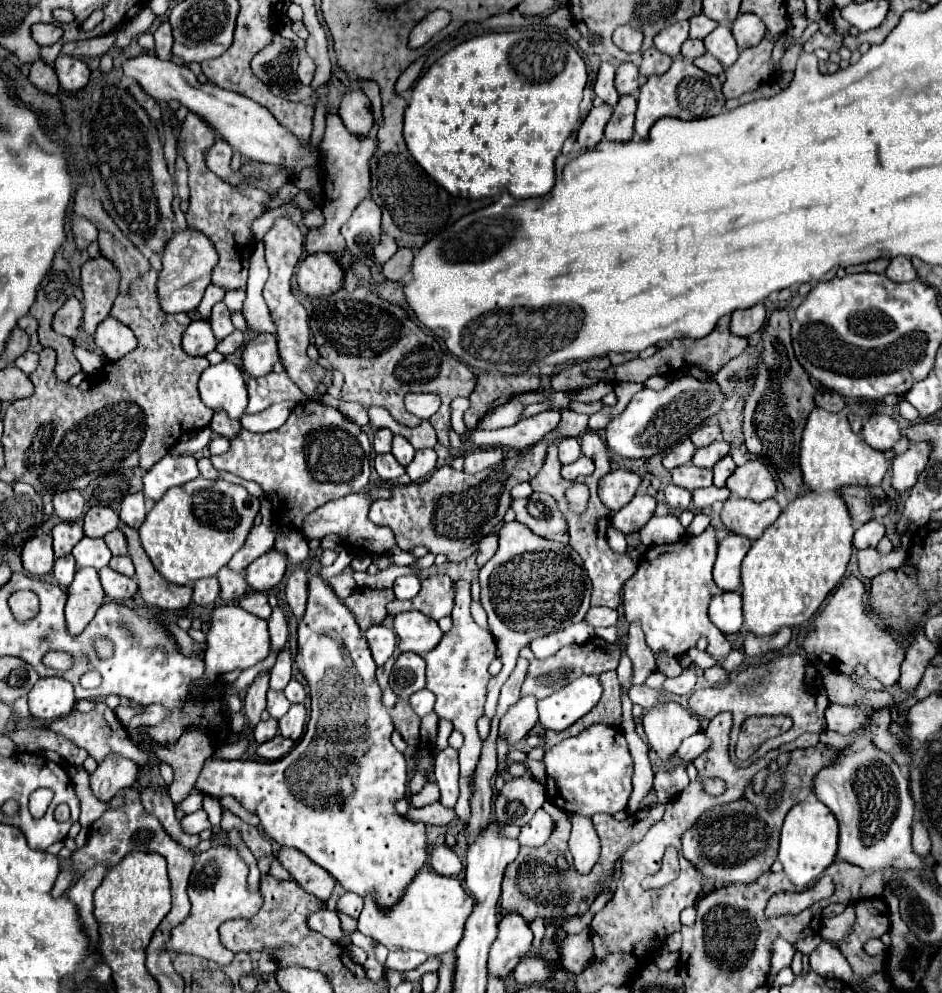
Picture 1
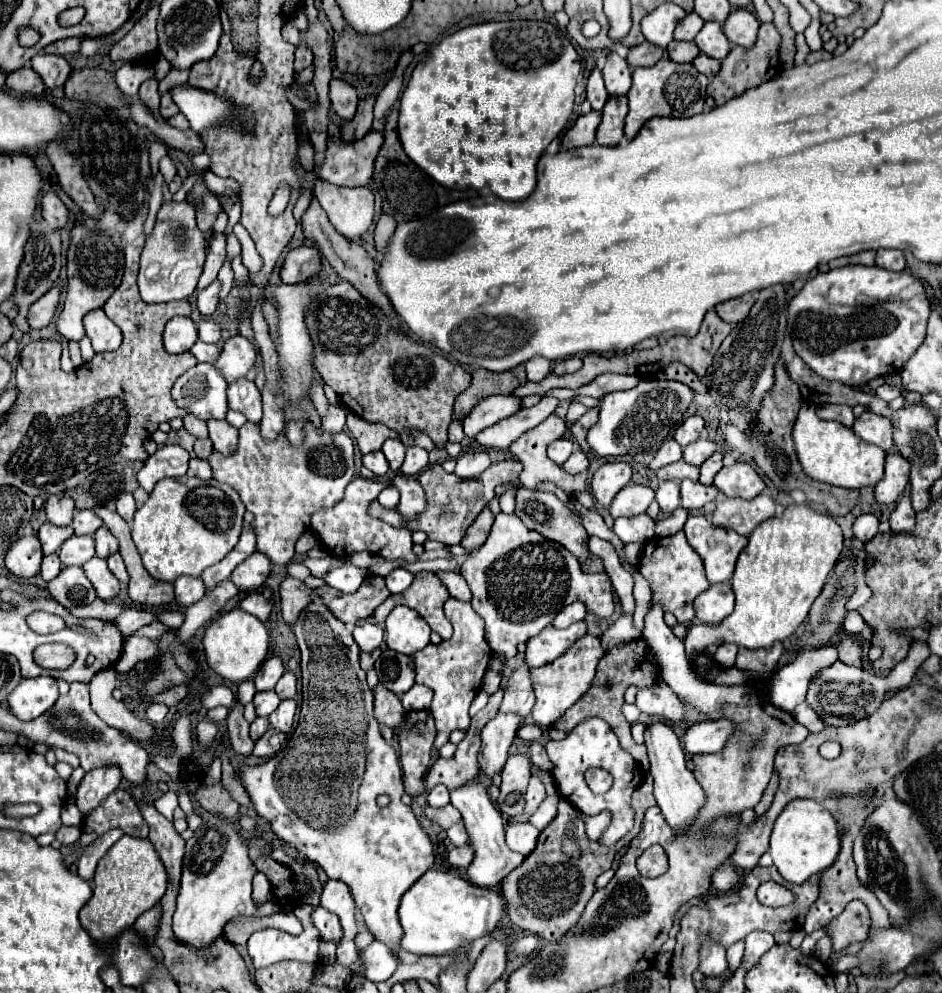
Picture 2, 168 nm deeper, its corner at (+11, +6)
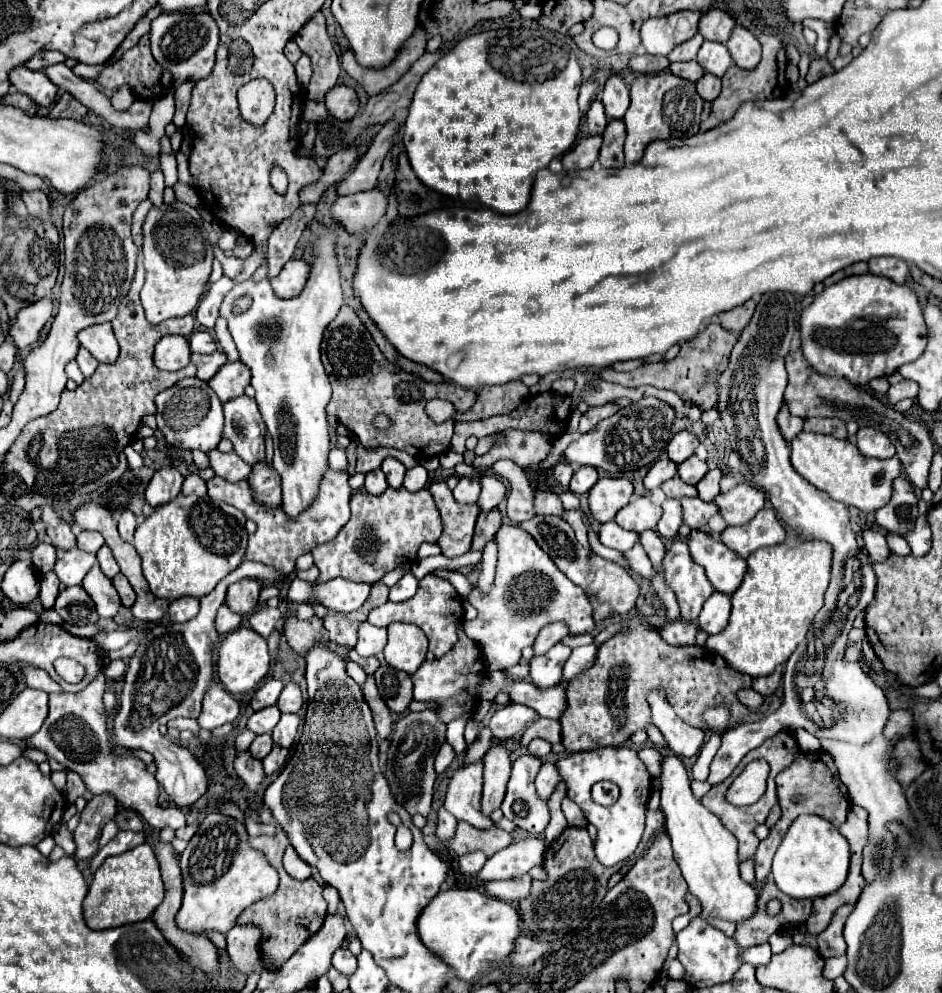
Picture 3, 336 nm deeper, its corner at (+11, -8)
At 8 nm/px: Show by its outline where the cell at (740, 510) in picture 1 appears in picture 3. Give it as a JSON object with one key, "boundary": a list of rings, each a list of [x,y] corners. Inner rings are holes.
{"boundary":[[[764,507],[756,513],[756,517],[740,527],[726,527],[720,533],[720,541],[736,551],[740,557],[748,557],[752,551],[768,545],[776,545],[784,541],[784,527],[776,517],[776,511],[772,507]]]}

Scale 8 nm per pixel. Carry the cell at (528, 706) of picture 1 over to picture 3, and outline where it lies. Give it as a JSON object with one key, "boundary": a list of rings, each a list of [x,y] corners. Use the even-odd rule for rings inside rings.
{"boundary":[[[496,743],[486,751],[484,759],[484,791],[482,791],[482,811],[490,815],[496,807],[500,807],[504,793],[506,793],[506,783],[510,777],[510,751],[506,749],[504,743]]]}

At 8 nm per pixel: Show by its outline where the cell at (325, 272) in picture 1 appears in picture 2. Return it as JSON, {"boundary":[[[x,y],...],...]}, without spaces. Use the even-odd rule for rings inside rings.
{"boundary":[[[296,247],[292,249],[280,269],[280,279],[282,283],[302,283],[308,281],[310,277],[318,275],[320,271],[320,253],[316,247]]]}

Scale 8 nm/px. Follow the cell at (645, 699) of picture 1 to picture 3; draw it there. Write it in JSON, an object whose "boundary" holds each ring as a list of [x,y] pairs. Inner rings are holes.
{"boundary":[[[662,691],[648,693],[648,703],[650,703],[650,709],[652,709],[652,723],[660,729],[668,747],[676,755],[694,757],[704,743],[704,731],[698,729],[698,727],[686,725],[674,713],[674,709],[668,705]]]}

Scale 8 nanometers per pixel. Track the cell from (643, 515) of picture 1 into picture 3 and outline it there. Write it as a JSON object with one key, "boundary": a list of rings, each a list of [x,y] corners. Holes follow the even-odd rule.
{"boundary":[[[632,497],[630,503],[618,511],[614,521],[620,523],[620,527],[624,529],[642,533],[646,529],[656,529],[660,515],[662,515],[662,507],[654,505],[650,497]]]}

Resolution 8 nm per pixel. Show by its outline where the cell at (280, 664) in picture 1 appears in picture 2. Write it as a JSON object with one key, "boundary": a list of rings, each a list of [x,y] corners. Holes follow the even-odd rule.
{"boundary":[[[268,657],[262,667],[258,669],[258,673],[254,675],[254,685],[256,691],[270,691],[274,689],[274,685],[278,683],[278,679],[284,673],[284,665],[278,657]]]}

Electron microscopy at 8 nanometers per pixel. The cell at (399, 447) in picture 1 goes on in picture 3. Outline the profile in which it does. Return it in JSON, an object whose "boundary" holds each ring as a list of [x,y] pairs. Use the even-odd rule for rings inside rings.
{"boundary":[[[386,457],[384,463],[382,463],[382,471],[384,471],[384,475],[386,475],[390,487],[394,487],[394,489],[402,487],[402,479],[404,479],[404,471],[406,471],[406,467],[404,467],[398,459],[394,459],[394,457]]]}

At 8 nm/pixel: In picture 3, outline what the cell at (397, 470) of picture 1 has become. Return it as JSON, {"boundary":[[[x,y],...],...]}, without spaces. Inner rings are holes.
{"boundary":[[[376,469],[376,471],[372,471],[372,473],[366,473],[366,483],[364,483],[364,489],[366,489],[368,493],[374,493],[374,495],[384,493],[384,491],[388,489],[386,475],[384,475],[380,469]]]}

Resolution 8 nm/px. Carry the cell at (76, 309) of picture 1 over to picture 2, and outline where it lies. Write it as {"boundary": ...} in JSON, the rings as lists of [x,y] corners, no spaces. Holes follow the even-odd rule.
{"boundary":[[[52,287],[38,301],[34,301],[34,305],[30,305],[30,311],[28,311],[30,329],[42,329],[52,321],[54,313],[56,313],[58,297],[60,297],[58,287]]]}

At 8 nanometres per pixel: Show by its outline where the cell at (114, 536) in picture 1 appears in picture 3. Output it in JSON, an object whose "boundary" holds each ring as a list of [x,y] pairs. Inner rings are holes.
{"boundary":[[[104,545],[98,553],[96,553],[96,557],[98,557],[98,565],[100,565],[100,569],[102,569],[102,573],[106,575],[106,577],[114,577],[118,571],[120,571],[120,567],[118,567],[118,563],[116,563],[116,559],[114,559],[114,553],[112,553],[112,549],[108,547],[108,545]]]}

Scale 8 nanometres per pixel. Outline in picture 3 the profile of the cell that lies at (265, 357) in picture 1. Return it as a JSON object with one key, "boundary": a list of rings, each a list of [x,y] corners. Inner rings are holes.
{"boundary":[[[228,361],[208,381],[208,385],[222,399],[222,403],[226,403],[238,395],[244,395],[244,389],[250,385],[250,369],[246,369],[242,361]]]}

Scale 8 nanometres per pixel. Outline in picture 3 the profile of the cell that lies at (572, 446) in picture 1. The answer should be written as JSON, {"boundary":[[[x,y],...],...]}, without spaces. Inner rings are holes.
{"boundary":[[[560,461],[558,465],[552,467],[552,477],[554,477],[554,481],[556,481],[562,489],[568,489],[568,483],[570,483],[570,479],[572,479],[572,473],[574,473],[574,469],[572,469],[572,465],[566,463],[566,461]]]}

